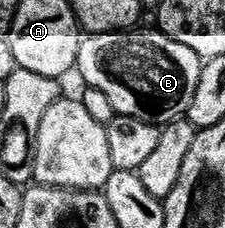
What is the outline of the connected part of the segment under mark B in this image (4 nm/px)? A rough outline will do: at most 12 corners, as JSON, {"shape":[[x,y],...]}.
{"shape":[[160,29],[82,38],[76,74],[116,114],[188,112],[203,60]]}

